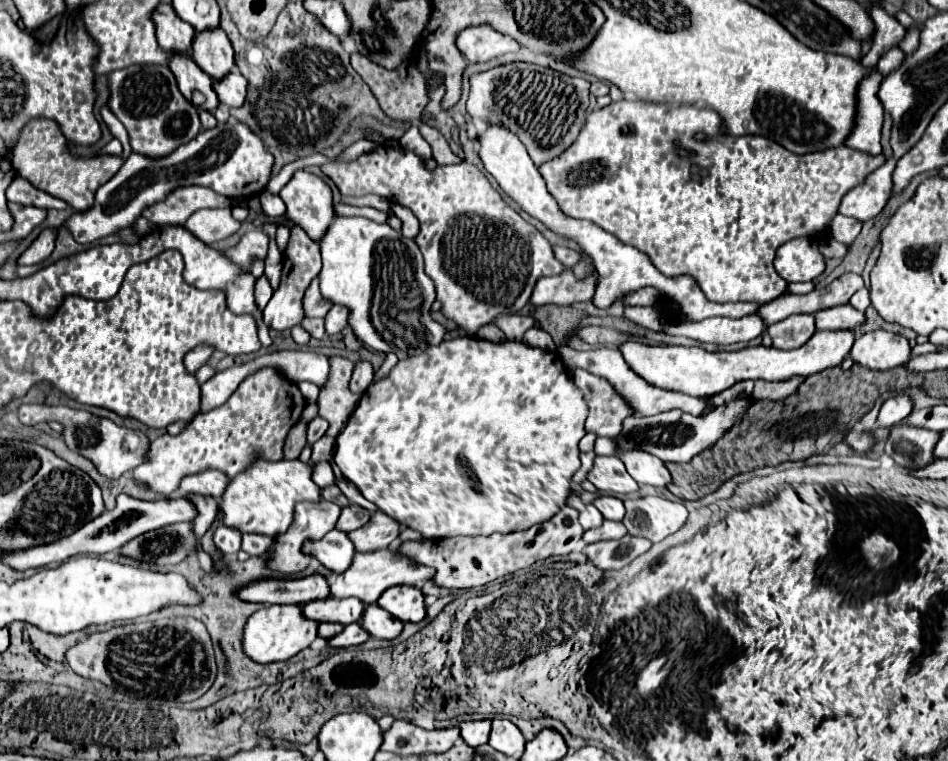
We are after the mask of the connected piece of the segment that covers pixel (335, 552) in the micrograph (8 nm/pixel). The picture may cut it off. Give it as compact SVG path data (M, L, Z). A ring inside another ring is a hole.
M334 530L334 532L328 532L320 542L308 542L308 546L304 546L304 552L312 554L326 568L340 574L352 564L356 548L348 538L348 534Z

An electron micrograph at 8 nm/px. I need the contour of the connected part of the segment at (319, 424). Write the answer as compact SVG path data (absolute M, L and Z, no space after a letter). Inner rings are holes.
M316 416L310 424L308 424L308 444L314 444L318 438L322 438L328 430L328 422L320 416Z

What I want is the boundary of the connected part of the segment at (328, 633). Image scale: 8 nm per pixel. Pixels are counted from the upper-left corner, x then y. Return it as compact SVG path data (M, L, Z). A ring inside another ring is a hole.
M324 622L324 624L320 624L318 626L318 636L320 638L324 638L324 640L328 640L328 638L334 638L336 634L340 634L342 632L342 624L330 624L330 622Z

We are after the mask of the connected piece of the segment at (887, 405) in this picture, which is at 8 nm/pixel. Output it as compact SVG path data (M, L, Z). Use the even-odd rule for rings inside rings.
M896 396L890 398L882 404L880 414L878 414L878 424L880 426L894 426L898 424L902 418L906 418L912 412L912 402L906 396Z

